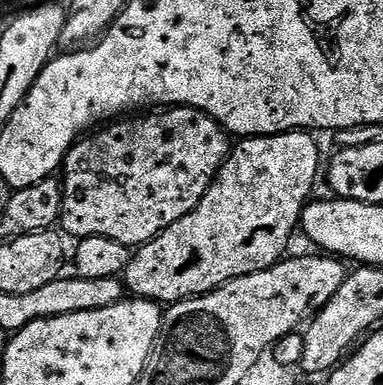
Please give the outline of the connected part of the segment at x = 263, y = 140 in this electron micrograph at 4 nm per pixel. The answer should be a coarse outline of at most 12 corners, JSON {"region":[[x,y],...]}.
{"region":[[308,131],[237,140],[133,252],[136,299],[272,268],[322,173]]}

